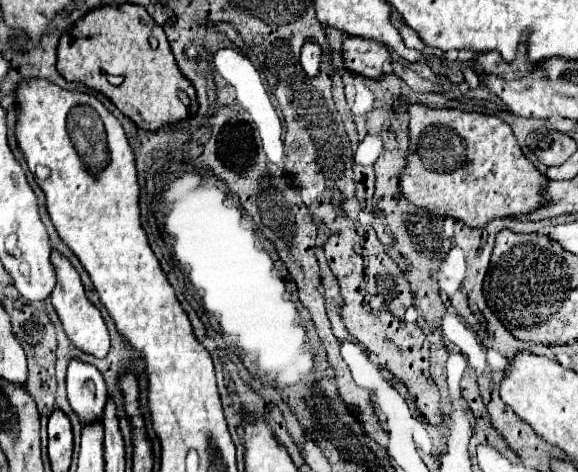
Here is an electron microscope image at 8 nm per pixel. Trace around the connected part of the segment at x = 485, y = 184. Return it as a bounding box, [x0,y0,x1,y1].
[400,105,550,229]

